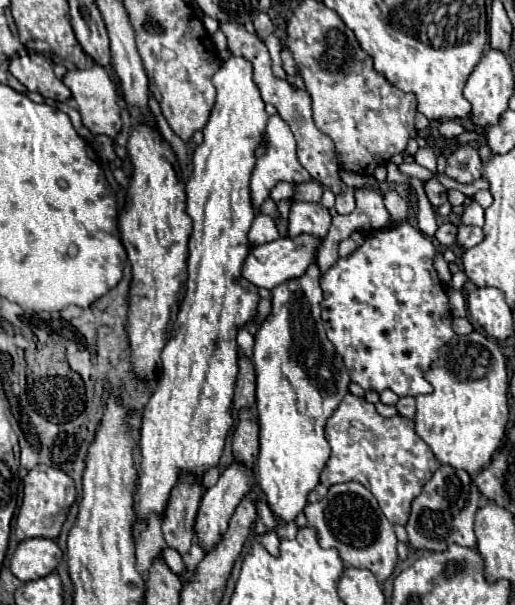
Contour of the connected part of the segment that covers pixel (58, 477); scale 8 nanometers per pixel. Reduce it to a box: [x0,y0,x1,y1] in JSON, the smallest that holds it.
[16,465,76,541]

